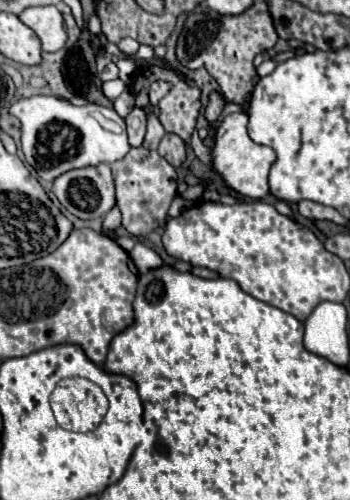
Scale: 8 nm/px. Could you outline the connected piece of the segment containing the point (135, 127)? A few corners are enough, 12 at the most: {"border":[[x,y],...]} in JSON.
{"border":[[135,106],[125,118],[131,146],[141,146],[147,114]]}

